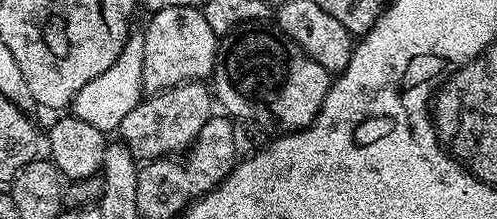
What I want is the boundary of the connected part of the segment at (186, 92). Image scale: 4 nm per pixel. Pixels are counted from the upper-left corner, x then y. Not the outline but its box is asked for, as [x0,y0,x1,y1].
[119,81,215,159]

